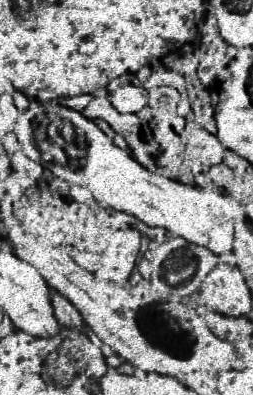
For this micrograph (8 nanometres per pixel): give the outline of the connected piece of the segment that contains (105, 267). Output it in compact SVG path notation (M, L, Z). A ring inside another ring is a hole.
M133 227L119 229L111 237L111 243L107 245L107 249L101 253L99 269L93 273L95 279L125 285L135 267L139 241L141 241L141 231Z

